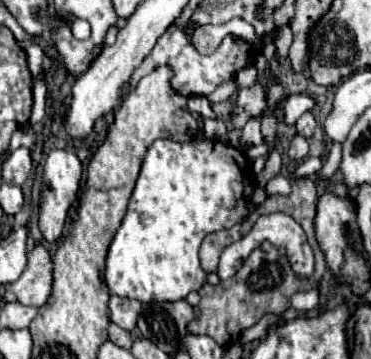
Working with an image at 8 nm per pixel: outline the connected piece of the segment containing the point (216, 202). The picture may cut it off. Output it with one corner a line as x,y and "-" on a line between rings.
156,140
144,156
128,212
108,248
104,282
110,288
110,294
140,302
176,302
186,298
188,292
200,290
200,286
207,282
207,274
201,267
198,255
202,240
212,232
232,228
242,222
248,200
254,192
254,180
250,180
250,186
244,184
244,168
240,164
246,168
248,182
248,160
234,146
216,140
202,140
198,144

